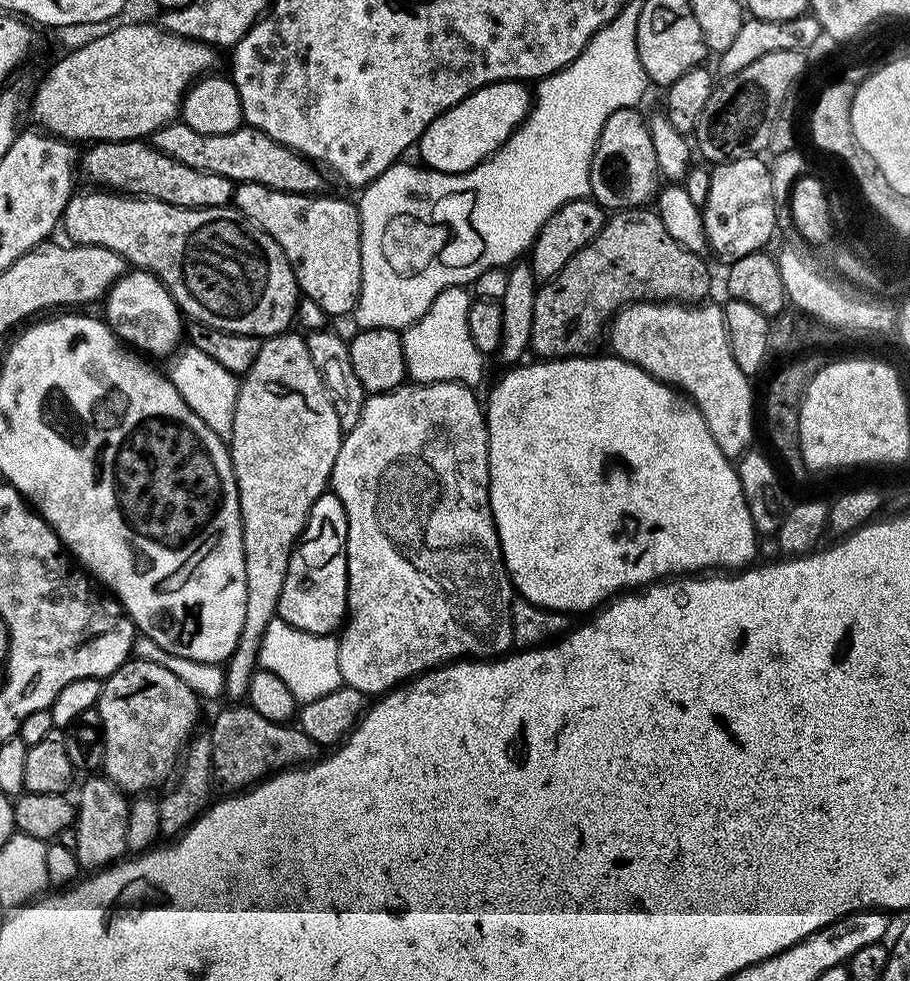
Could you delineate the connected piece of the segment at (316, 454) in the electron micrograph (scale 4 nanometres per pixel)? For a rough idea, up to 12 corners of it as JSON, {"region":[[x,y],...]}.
{"region":[[303,335],[269,336],[230,441],[246,622],[223,665],[248,694],[338,414]]}

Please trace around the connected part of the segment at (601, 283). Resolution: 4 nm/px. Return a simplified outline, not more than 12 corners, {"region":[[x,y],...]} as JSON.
{"region":[[651,207],[616,210],[534,298],[531,351],[597,351],[637,302],[712,272]]}

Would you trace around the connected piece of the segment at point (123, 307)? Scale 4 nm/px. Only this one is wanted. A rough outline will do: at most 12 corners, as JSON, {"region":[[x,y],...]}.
{"region":[[152,272],[102,300],[117,340],[145,357],[181,347],[186,320]]}

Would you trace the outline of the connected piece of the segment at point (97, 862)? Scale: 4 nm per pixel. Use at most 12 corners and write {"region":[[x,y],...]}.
{"region":[[97,774],[80,788],[74,850],[99,870],[128,852],[125,793]]}

